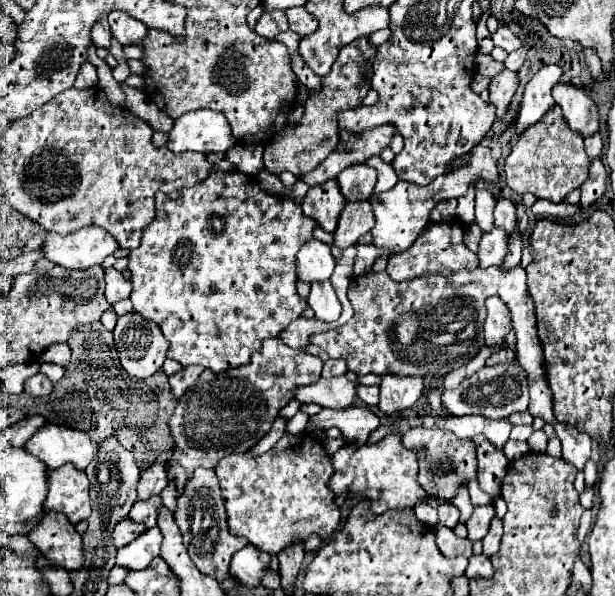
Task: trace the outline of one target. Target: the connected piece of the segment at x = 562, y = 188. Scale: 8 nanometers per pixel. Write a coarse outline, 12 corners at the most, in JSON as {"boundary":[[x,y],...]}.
{"boundary":[[559,105],[519,135],[505,181],[561,203],[587,179]]}

